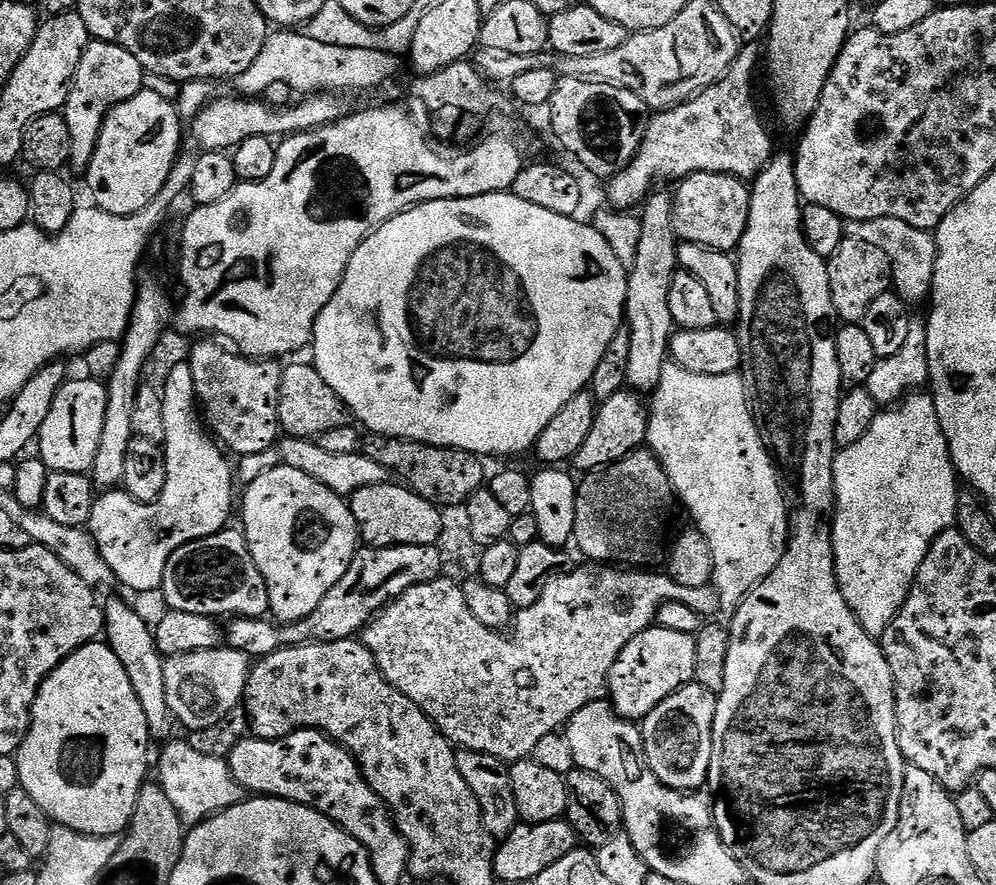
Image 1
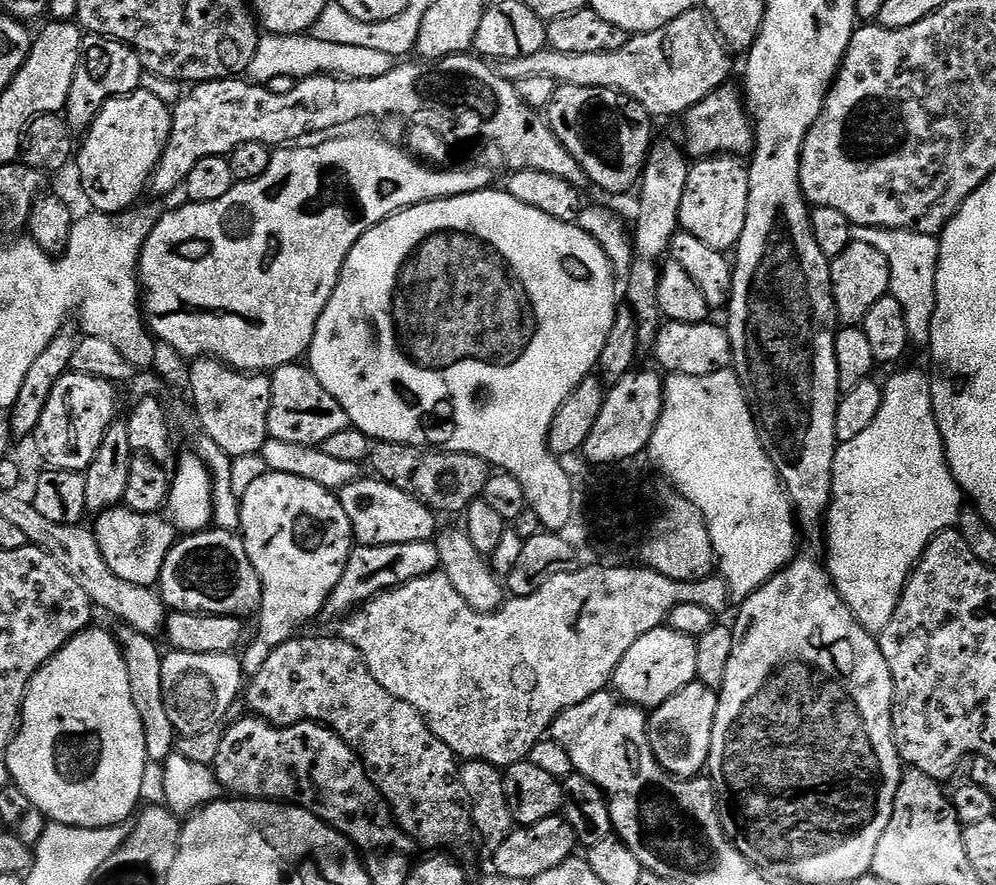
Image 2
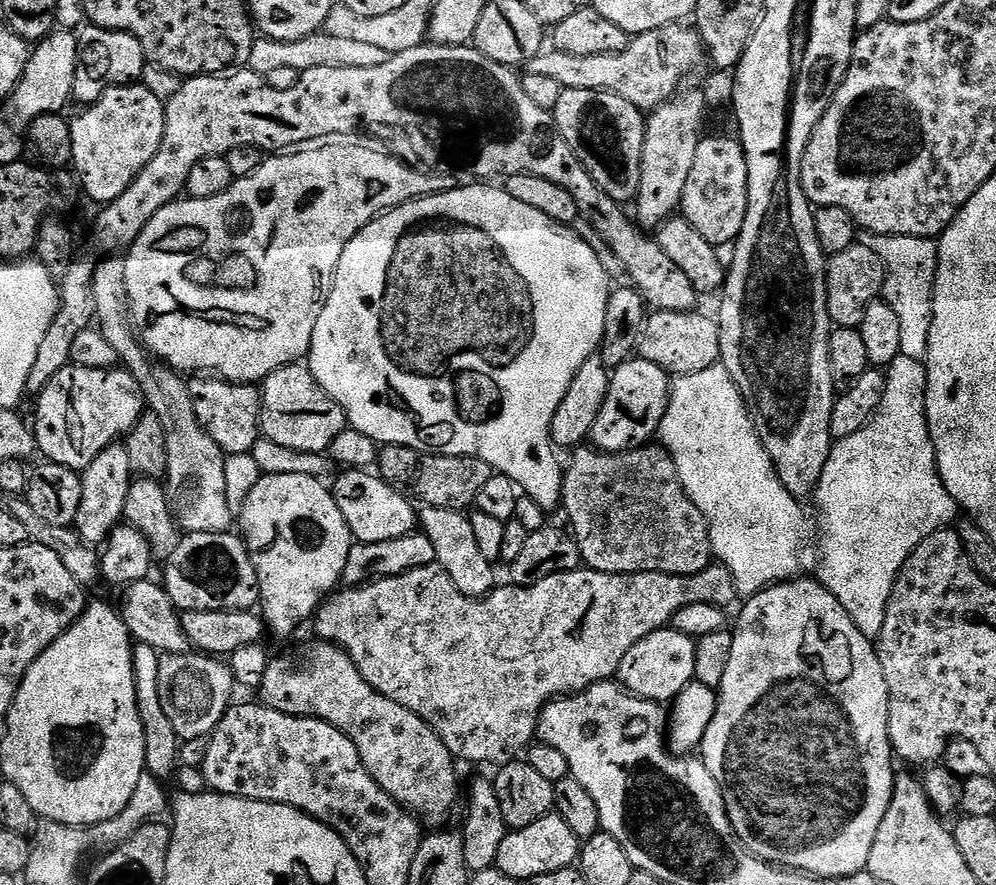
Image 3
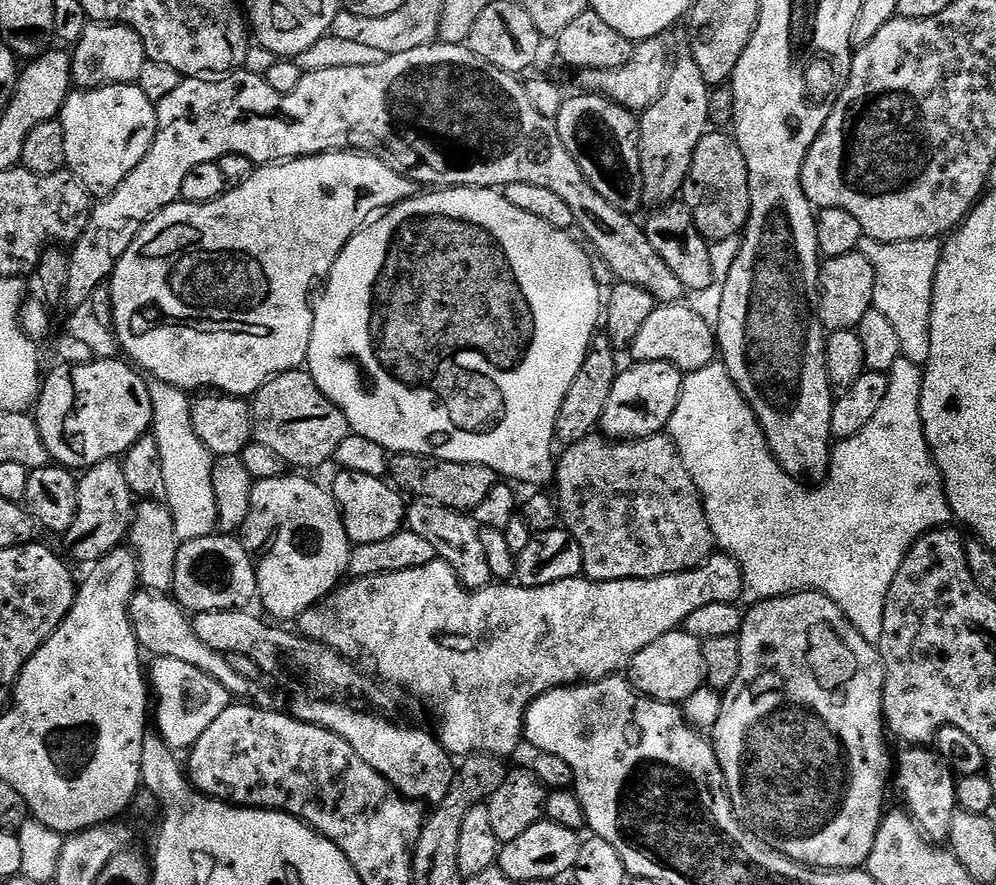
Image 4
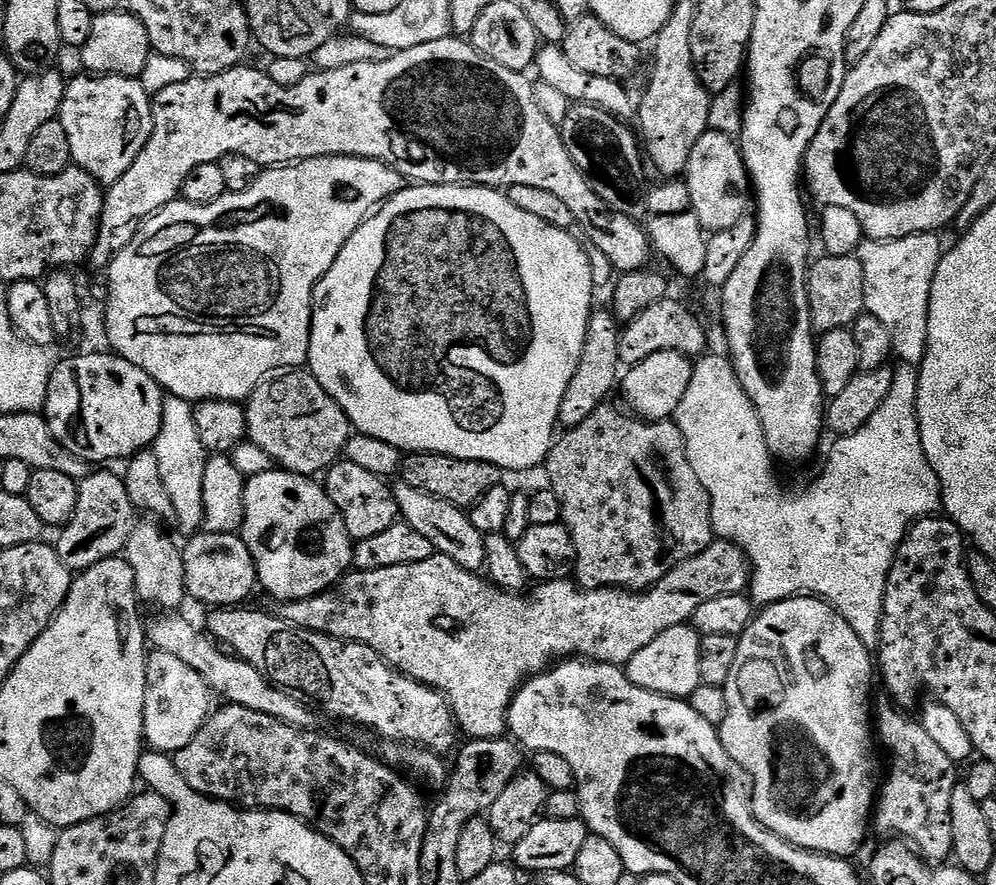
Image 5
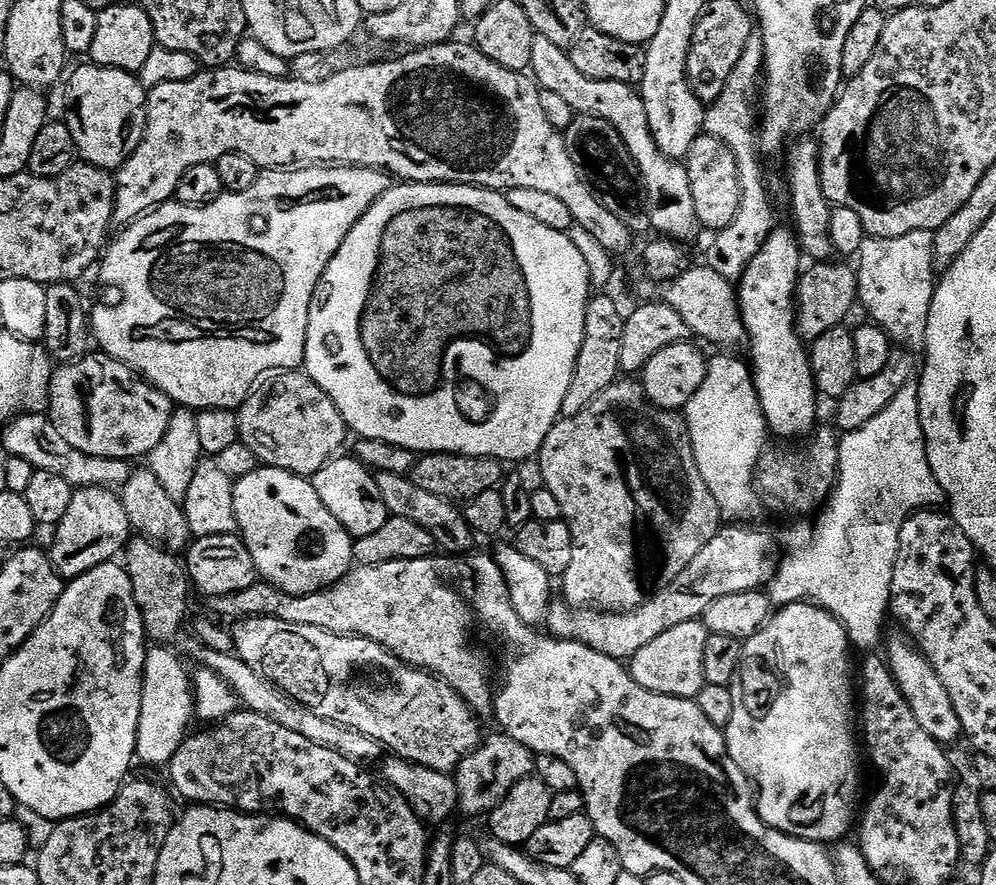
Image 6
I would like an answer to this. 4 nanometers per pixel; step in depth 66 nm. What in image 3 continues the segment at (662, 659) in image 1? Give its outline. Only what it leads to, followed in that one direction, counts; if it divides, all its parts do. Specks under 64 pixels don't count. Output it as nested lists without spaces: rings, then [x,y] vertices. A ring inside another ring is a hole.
[[[671,626],[660,628],[654,634],[642,638],[642,642],[630,646],[630,654],[622,658],[619,683],[632,695],[641,696],[644,700],[671,702],[687,684],[693,683],[695,649],[696,641],[686,634],[677,632]]]

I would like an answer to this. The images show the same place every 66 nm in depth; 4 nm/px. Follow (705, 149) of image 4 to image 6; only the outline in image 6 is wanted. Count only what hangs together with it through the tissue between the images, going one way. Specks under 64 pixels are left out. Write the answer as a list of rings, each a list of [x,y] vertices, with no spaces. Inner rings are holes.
[[[702,134],[694,138],[694,146],[690,146],[686,167],[690,174],[690,191],[694,193],[694,210],[699,227],[709,228],[709,233],[715,234],[730,226],[730,222],[734,222],[734,214],[738,214],[738,198],[742,196],[738,186],[738,162],[734,162],[730,146],[726,146],[726,142],[718,142],[718,138]]]

